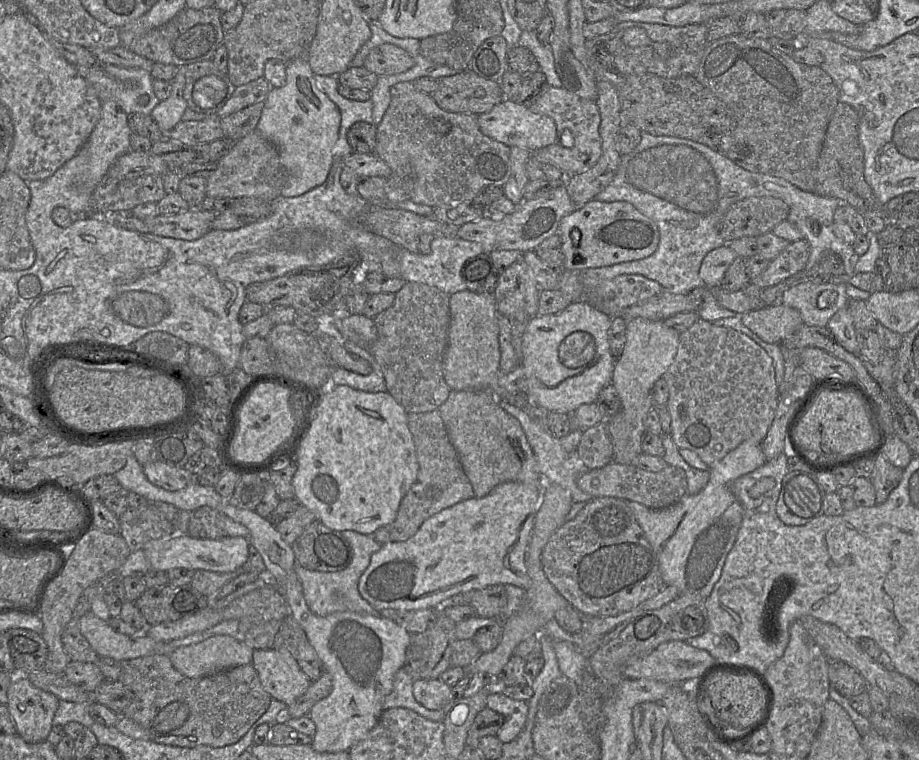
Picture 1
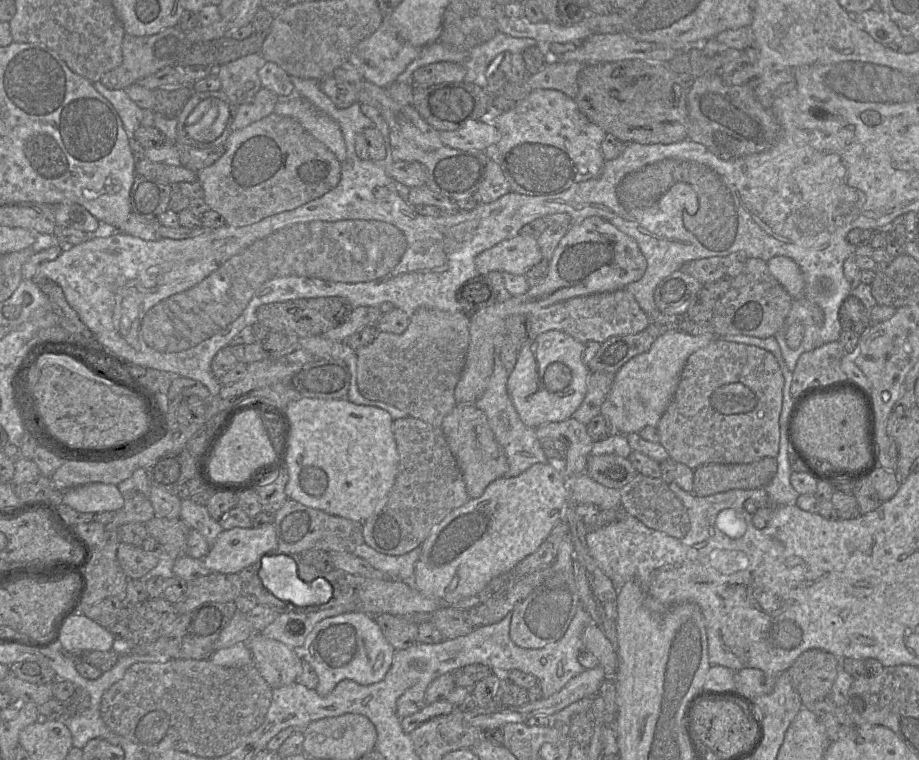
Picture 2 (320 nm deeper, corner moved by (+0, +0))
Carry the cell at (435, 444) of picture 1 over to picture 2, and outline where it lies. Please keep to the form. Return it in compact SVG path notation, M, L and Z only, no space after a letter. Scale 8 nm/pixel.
M407 416L395 419L392 430L400 458L398 474L384 507L363 522L363 537L378 552L402 555L421 547L432 528L470 496L441 427Z

